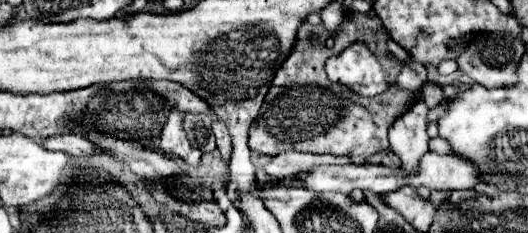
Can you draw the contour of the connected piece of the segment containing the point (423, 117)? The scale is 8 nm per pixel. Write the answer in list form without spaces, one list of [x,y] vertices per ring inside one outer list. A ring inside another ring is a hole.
[[[423,95],[415,99],[415,105],[407,109],[407,113],[401,113],[399,119],[389,129],[389,143],[391,151],[403,159],[403,169],[405,171],[415,171],[419,159],[429,151],[427,143],[427,105],[423,101]]]

